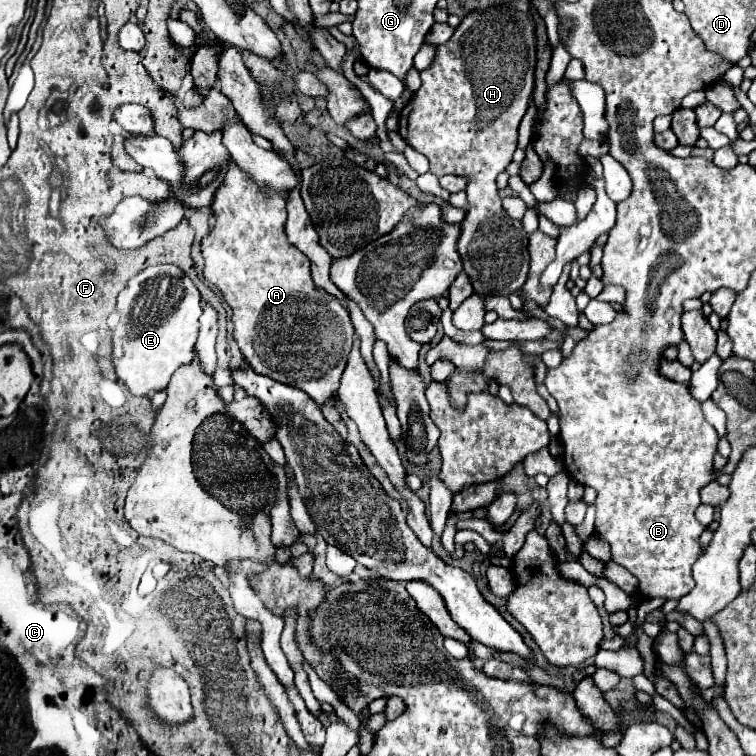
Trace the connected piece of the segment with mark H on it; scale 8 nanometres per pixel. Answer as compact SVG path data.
M512 5L508 7L502 7L502 9L488 9L488 11L480 11L480 13L470 13L468 17L464 17L464 21L456 27L454 35L450 37L450 41L446 41L444 45L438 47L438 53L436 53L436 61L430 69L422 71L420 77L422 77L422 87L414 93L414 97L406 103L406 107L400 111L398 115L398 133L402 135L402 139L414 147L416 151L420 151L422 155L428 157L430 161L430 171L438 177L444 177L448 173L454 173L454 175L468 175L470 177L470 183L466 187L466 195L468 200L468 206L466 209L466 219L462 221L462 235L460 235L460 241L458 241L458 253L464 261L464 271L468 273L472 285L474 285L474 291L480 293L480 295L512 295L516 291L522 289L522 285L526 283L526 277L528 277L528 263L530 263L530 255L528 255L528 235L522 227L520 221L516 219L510 219L504 211L502 211L502 205L500 205L500 197L498 197L498 187L496 187L496 175L500 171L504 171L508 167L508 163L512 161L512 155L514 155L514 149L516 149L516 139L518 139L518 125L520 125L520 119L524 117L526 109L528 109L528 103L532 99L532 91L534 91L534 67L536 67L536 37L534 37L534 27L530 25L528 17L520 11L516 11Z

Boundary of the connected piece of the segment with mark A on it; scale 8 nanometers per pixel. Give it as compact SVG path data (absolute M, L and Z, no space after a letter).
M236 163L230 165L230 171L226 173L226 179L224 179L224 185L216 191L214 195L214 203L212 203L212 209L214 209L214 217L216 217L216 225L214 229L210 231L210 235L206 235L202 239L202 255L204 255L204 279L210 283L210 285L216 285L222 293L224 293L224 299L226 303L232 307L232 323L234 323L234 339L238 341L238 347L242 351L242 355L246 357L248 365L258 373L258 375L268 375L270 379L276 379L276 381L282 381L282 383L288 383L292 387L300 387L304 393L308 393L318 405L324 405L324 403L330 403L332 401L332 395L336 395L338 391L338 385L340 385L340 377L344 373L344 367L348 363L348 355L352 351L352 337L354 337L354 327L352 327L352 321L350 321L350 315L348 311L342 307L340 299L336 299L334 295L328 295L324 289L316 287L312 283L312 275L310 275L310 263L308 263L308 257L302 255L294 245L290 245L286 241L286 235L284 235L284 223L286 223L286 201L280 197L280 195L264 195L240 169Z

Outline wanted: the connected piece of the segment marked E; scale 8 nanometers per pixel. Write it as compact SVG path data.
M154 265L128 281L118 295L116 311L120 323L112 333L114 367L132 395L146 395L166 389L172 373L192 361L196 333L200 329L200 291L176 265Z

